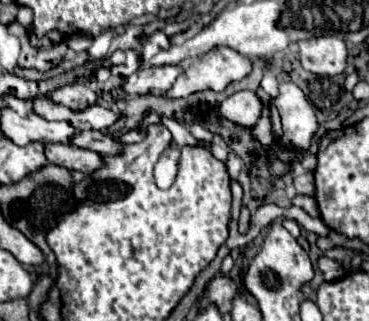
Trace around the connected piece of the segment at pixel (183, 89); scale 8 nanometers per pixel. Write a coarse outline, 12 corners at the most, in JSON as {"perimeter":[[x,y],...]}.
{"perimeter":[[217,46],[191,62],[167,98],[225,90],[251,60]]}

